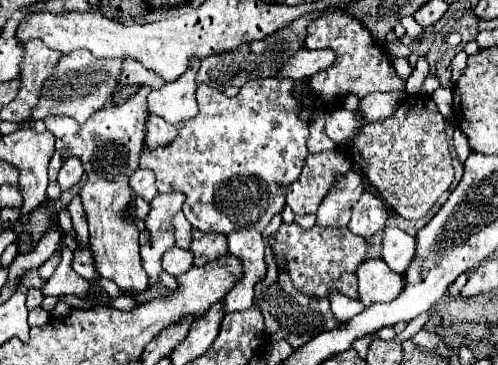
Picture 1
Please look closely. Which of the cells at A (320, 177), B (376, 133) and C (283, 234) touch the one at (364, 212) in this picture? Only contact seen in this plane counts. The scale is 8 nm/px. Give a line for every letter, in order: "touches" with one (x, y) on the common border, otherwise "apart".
A: apart
B: touches (384, 202)
C: touches (356, 234)

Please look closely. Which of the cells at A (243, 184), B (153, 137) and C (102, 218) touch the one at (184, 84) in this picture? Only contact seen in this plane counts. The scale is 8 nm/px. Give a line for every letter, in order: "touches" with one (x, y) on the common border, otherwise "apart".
A: touches (197, 105)
B: touches (164, 119)
C: touches (147, 102)

